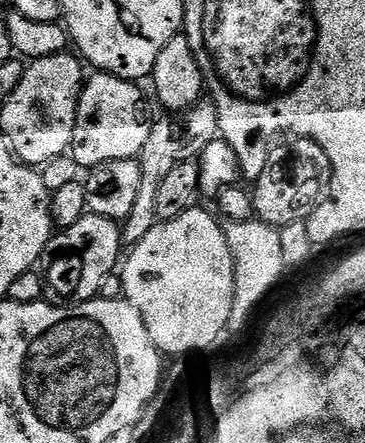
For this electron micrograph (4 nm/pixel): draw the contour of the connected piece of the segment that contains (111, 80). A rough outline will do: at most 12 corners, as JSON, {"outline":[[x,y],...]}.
{"outline":[[100,71],[77,104],[82,170],[140,158],[153,130],[140,84]]}

